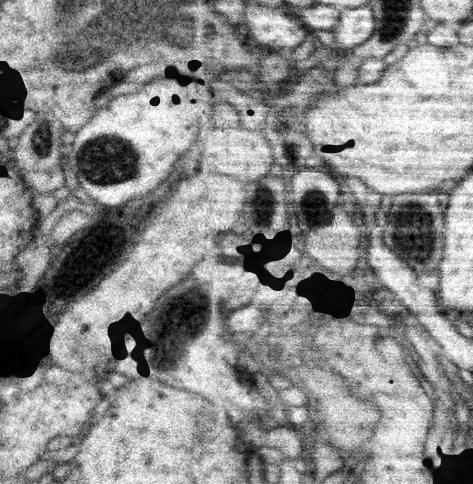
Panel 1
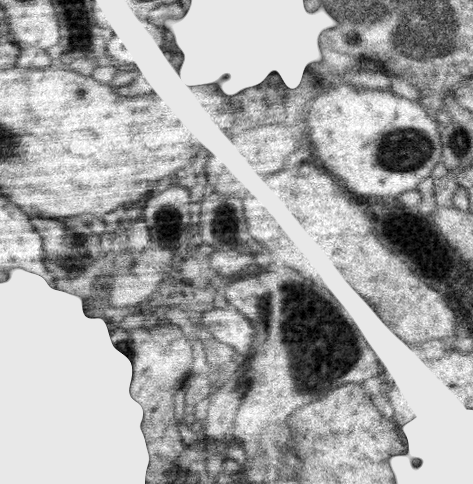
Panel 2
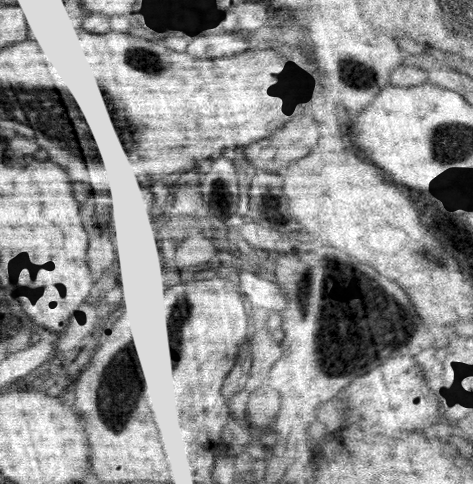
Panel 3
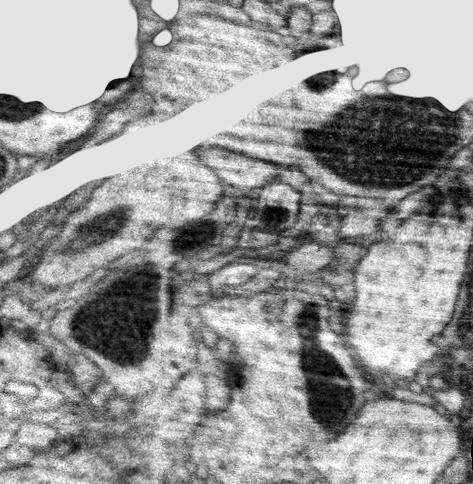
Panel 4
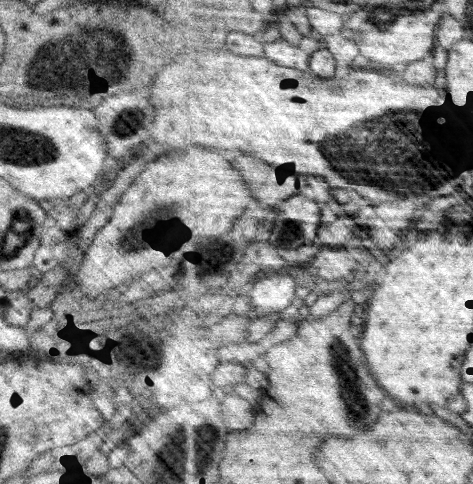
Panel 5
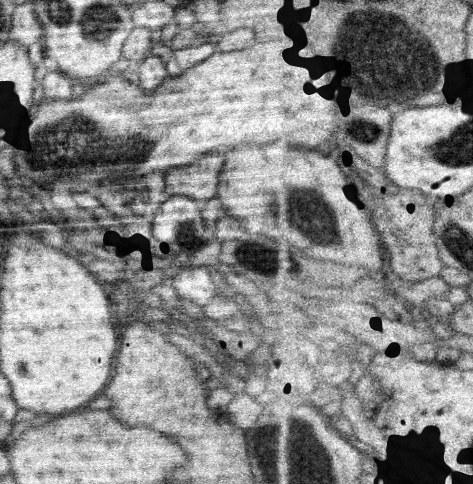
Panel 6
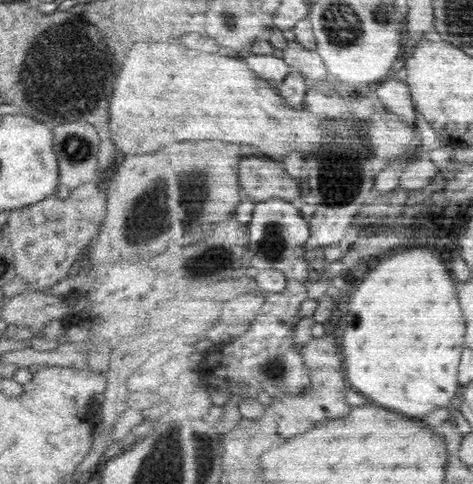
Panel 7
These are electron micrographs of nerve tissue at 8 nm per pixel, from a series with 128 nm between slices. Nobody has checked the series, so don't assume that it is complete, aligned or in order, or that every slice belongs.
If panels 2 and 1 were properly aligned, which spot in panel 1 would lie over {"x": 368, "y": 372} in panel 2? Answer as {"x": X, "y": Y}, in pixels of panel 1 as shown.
{"x": 119, "y": 366}

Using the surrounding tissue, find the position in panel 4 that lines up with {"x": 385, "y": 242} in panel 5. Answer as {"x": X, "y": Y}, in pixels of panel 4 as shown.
{"x": 363, "y": 231}

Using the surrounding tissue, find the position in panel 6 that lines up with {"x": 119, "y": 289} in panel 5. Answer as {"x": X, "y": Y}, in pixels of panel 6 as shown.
{"x": 353, "y": 289}

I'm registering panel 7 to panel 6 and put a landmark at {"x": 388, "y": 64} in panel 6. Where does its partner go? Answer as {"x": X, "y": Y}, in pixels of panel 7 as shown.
{"x": 61, "y": 78}

